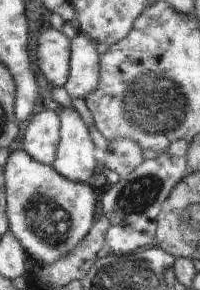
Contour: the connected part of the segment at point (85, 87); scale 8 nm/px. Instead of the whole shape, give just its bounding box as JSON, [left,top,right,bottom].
[65,32,101,101]

